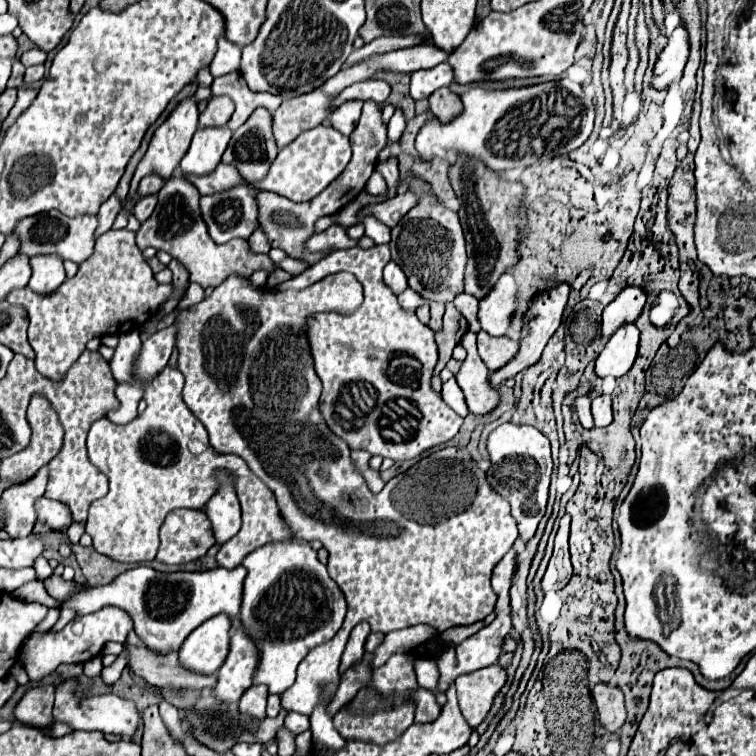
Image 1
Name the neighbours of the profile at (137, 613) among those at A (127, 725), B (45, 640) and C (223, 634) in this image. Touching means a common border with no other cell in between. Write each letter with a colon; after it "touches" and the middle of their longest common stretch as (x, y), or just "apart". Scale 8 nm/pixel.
A: apart
B: touches (98, 610)
C: touches (202, 624)

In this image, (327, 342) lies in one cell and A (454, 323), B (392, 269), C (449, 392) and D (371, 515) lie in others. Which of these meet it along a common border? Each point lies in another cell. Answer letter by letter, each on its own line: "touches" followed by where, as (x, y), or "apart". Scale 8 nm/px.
A: touches (438, 353)
B: touches (385, 282)
C: touches (450, 406)
D: touches (321, 381)

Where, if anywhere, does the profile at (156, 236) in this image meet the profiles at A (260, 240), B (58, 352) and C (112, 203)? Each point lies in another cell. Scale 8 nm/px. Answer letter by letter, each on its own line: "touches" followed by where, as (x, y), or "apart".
A: touches (254, 251)
B: touches (136, 244)
C: apart

